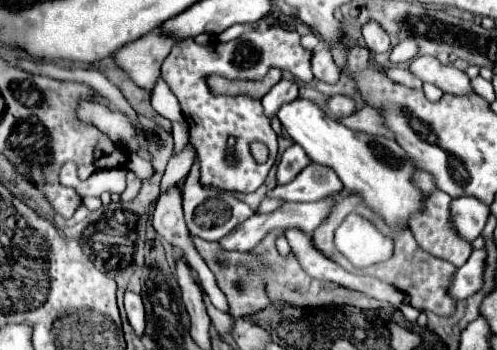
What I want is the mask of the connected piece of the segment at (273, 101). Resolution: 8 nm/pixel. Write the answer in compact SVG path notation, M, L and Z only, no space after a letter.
M281 79L261 99L261 105L263 105L267 117L275 117L277 111L279 111L279 107L283 107L285 103L291 103L293 99L297 99L297 83L291 81L291 79Z

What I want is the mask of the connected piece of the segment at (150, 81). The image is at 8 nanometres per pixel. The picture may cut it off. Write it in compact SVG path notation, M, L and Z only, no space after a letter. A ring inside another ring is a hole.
M147 33L137 41L121 47L115 53L115 65L123 69L135 85L151 93L161 77L161 63L169 55L171 47L173 39L157 33Z

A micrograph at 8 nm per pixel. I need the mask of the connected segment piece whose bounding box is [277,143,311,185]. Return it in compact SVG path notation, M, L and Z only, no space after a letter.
M297 143L291 145L291 147L283 153L281 163L279 163L279 167L277 167L277 183L279 183L279 185L289 183L297 173L301 173L301 171L307 167L307 163L311 163L311 159L305 155L305 151L303 151L301 147L297 147Z

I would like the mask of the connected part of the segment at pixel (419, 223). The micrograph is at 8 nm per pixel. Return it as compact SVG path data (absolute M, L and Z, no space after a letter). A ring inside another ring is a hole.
M435 191L425 201L425 211L411 219L413 237L423 251L461 267L473 253L471 241L465 241L453 231L453 221L449 215L453 197L443 191Z

